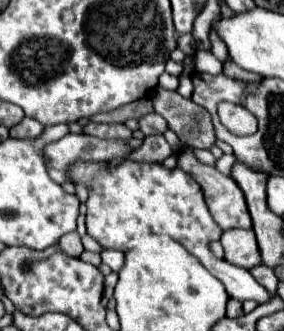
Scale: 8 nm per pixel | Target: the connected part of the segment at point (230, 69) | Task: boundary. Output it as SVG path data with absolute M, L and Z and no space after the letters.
M228 58L224 62L224 74L230 76L230 78L234 78L234 80L242 80L242 82L258 82L260 80L258 74L250 74L250 72L242 70L238 64L232 62L232 58Z

